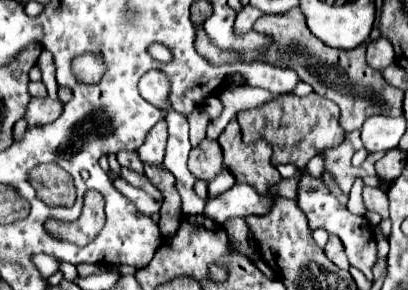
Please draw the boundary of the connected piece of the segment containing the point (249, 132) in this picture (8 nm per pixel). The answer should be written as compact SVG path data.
M311 92L305 98L299 98L295 94L279 94L277 98L265 102L259 108L241 110L237 114L237 120L239 120L245 144L257 142L257 140L265 140L271 144L273 166L291 162L303 168L323 148L341 144L345 136L345 132L339 128L339 108L331 100L315 96L315 92Z

